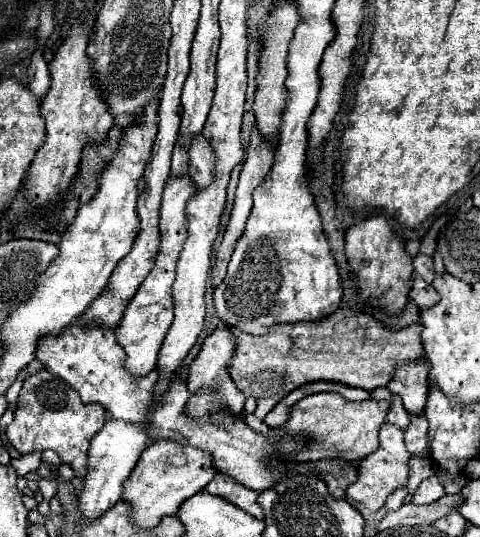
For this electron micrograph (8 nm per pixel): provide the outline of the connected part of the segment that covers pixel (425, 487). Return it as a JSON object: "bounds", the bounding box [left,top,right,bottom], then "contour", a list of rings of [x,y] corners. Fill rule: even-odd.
{"bounds":[413,476,445,506],"contour":[[[429,476],[421,482],[417,492],[413,494],[413,502],[417,506],[425,506],[425,504],[431,504],[431,502],[439,500],[443,494],[445,494],[445,490],[443,490],[441,480],[437,476]]]}

